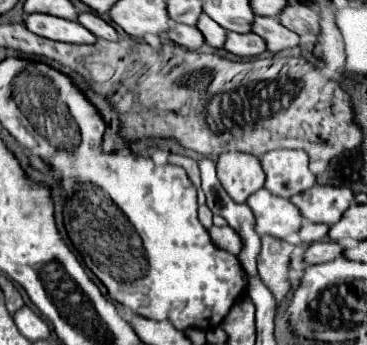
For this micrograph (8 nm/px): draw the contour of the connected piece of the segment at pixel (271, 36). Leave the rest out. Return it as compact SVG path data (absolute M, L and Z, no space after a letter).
M256 16L254 24L252 24L252 32L258 34L266 42L266 50L274 52L274 54L294 48L300 42L298 34L290 32L288 28L282 28L282 24L278 24L276 18Z

